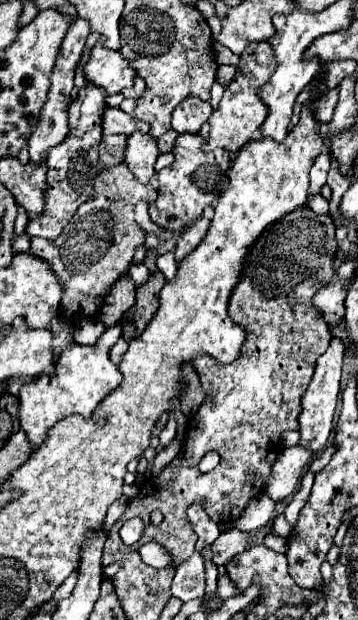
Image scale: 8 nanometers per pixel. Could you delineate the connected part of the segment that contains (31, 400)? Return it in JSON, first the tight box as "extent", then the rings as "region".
{"extent":[18,323,122,447],"region":[[[116,323],[116,325],[112,325],[104,331],[104,335],[98,339],[98,343],[94,347],[74,343],[70,349],[64,349],[62,355],[58,357],[56,373],[52,377],[42,375],[42,377],[32,379],[26,385],[22,385],[18,421],[20,421],[20,427],[24,429],[32,447],[42,445],[42,439],[44,439],[46,431],[54,423],[58,423],[60,419],[64,419],[68,415],[74,415],[74,413],[78,413],[82,417],[90,417],[94,407],[112,389],[116,389],[116,385],[120,385],[122,373],[108,359],[108,351],[120,339],[120,335],[122,335],[122,329],[120,329],[120,323]]]}

